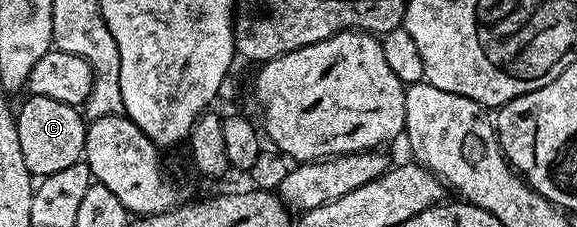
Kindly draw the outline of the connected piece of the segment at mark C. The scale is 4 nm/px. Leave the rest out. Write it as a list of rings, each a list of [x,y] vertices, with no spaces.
[[[32,94],[24,99],[23,107],[20,105],[17,110],[17,136],[21,140],[21,156],[25,156],[25,168],[29,168],[31,175],[42,180],[81,161],[88,128],[84,115],[76,107],[49,96]]]

